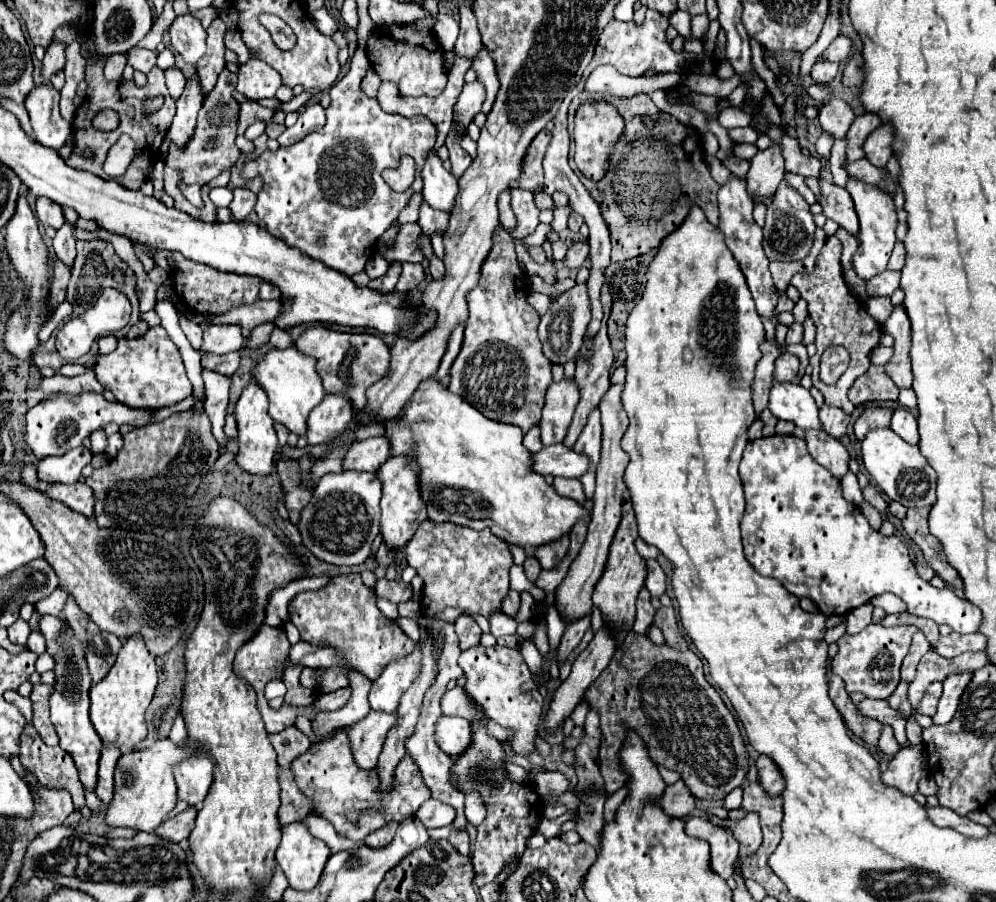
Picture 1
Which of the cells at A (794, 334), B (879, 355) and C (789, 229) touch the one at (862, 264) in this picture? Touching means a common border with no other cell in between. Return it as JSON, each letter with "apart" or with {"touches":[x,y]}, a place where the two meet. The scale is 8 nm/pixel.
{"A":"apart","B":"apart","C":"apart"}

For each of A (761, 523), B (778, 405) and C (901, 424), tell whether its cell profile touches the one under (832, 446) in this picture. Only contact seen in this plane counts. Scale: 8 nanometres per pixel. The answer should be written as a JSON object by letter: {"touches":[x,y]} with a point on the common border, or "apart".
{"A":{"touches":[819,463]},"B":{"touches":[813,428]},"C":"apart"}

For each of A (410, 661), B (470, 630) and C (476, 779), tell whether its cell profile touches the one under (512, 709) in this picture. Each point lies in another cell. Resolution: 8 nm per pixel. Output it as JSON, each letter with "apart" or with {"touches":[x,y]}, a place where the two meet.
{"A":"apart","B":{"touches":[471,647]},"C":{"touches":[483,709]}}

